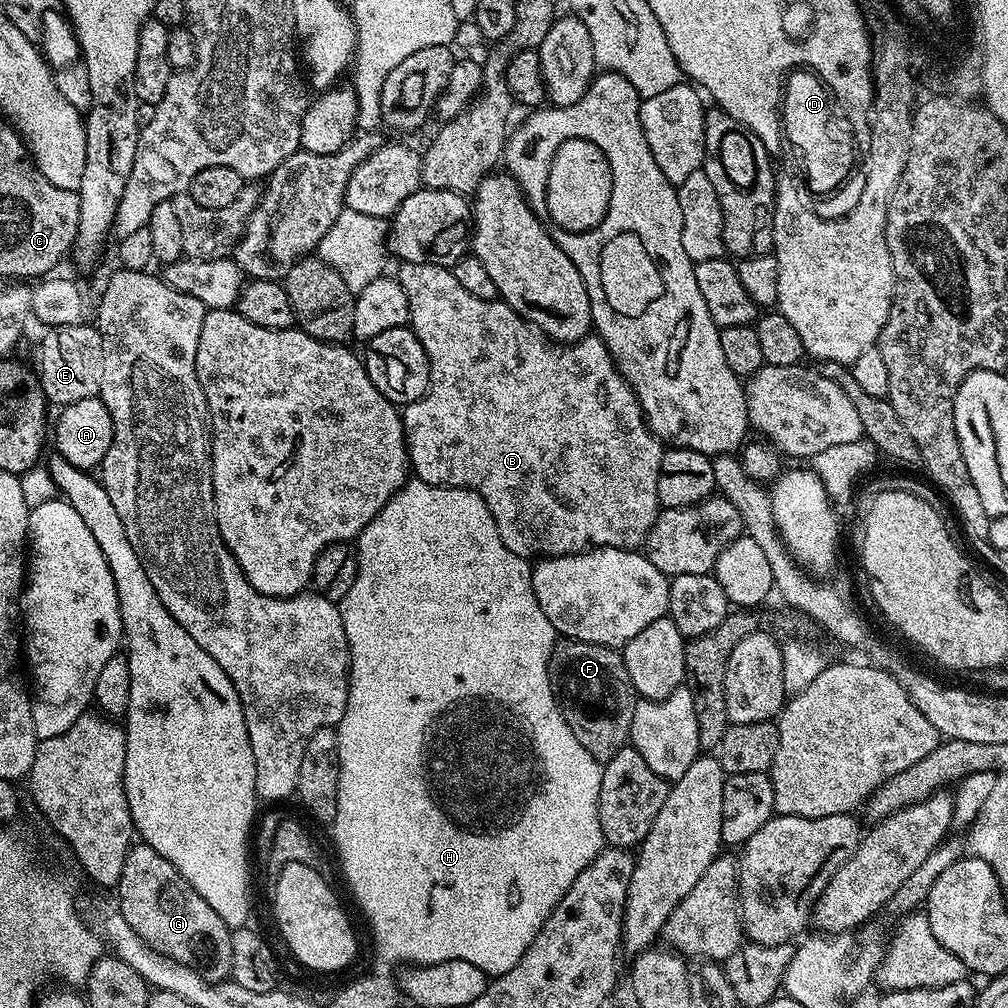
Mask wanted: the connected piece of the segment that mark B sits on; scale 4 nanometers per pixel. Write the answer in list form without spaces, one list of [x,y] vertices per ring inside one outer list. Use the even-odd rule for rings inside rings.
[[[405,263],[399,267],[398,279],[402,290],[406,290],[408,324],[418,342],[422,342],[422,350],[426,350],[430,366],[428,390],[424,397],[407,405],[402,412],[404,439],[415,479],[443,488],[468,488],[479,494],[498,526],[498,534],[504,545],[514,554],[525,558],[569,556],[575,552],[586,552],[589,548],[639,549],[648,536],[650,526],[654,526],[656,513],[661,511],[658,474],[662,444],[652,435],[638,398],[599,336],[589,334],[573,344],[549,342],[503,300],[497,298],[487,301],[470,294],[470,290],[466,290],[466,286],[460,285],[458,278],[454,278],[451,268],[437,264]]]

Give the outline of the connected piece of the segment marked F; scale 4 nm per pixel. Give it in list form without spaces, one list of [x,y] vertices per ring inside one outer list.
[[[557,639],[548,663],[552,693],[574,738],[594,759],[606,762],[629,743],[638,697],[632,690],[623,655],[605,644]]]

